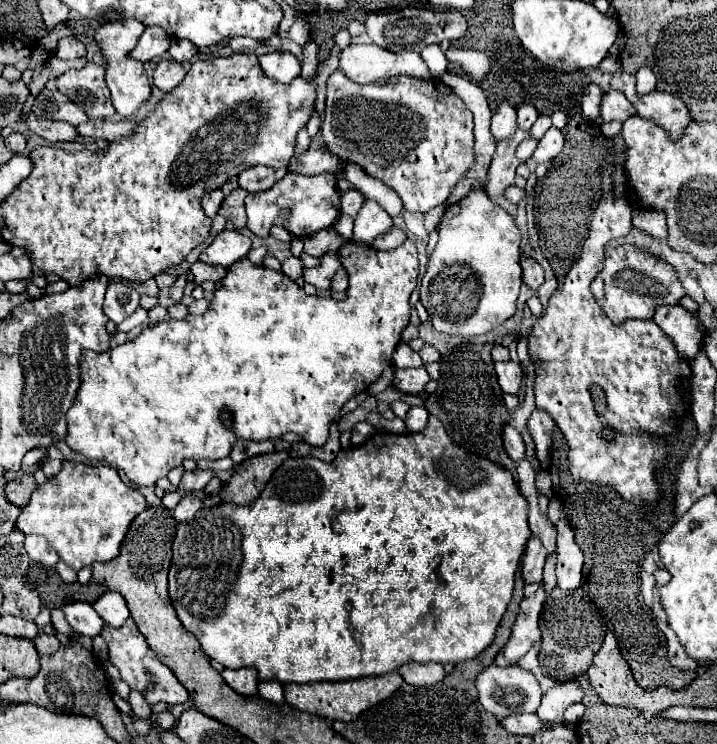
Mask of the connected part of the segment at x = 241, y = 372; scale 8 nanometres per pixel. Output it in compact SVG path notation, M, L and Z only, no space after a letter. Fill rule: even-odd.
M346 240L340 250L338 258L342 267L346 270L349 278L348 290L344 300L332 300L320 298L320 296L308 296L294 280L288 280L284 272L270 270L266 266L256 266L248 258L238 260L228 268L228 274L220 282L218 290L214 292L214 298L210 300L210 308L202 316L186 316L184 320L164 320L154 326L148 326L140 332L140 336L132 342L124 342L122 346L116 346L106 352L84 352L80 358L80 386L76 392L76 398L72 402L72 408L66 413L67 434L65 442L74 452L90 458L90 460L104 460L114 468L124 470L124 474L136 484L136 486L154 486L158 478L166 476L172 468L180 466L182 460L192 458L192 460L218 460L224 456L230 456L230 450L238 438L244 440L270 440L270 438L280 438L286 432L298 434L306 444L310 446L320 446L328 438L328 428L332 418L338 414L342 404L350 400L352 396L368 390L372 382L376 382L382 374L382 370L392 364L392 352L400 342L402 330L410 322L410 294L416 288L416 278L418 278L418 254L416 254L416 244L414 240L406 240L402 246L382 252L376 250L370 244L360 244L354 240ZM230 410L234 426L226 428L220 422L220 412Z

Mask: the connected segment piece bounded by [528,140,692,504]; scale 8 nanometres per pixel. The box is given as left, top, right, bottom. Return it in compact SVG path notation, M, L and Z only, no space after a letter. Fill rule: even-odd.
M610 140L606 144L606 158L602 164L602 200L598 202L592 222L590 222L590 234L584 242L584 250L580 260L572 266L572 270L566 274L564 286L554 292L554 296L548 302L546 314L536 320L530 336L528 336L528 352L532 354L534 362L538 364L538 378L534 382L534 394L536 394L536 406L548 410L548 414L554 418L556 426L564 434L564 440L568 444L568 462L570 472L576 480L588 480L596 484L610 484L624 500L632 504L656 504L658 500L658 480L656 472L666 462L666 448L656 438L652 440L650 434L666 436L676 432L678 420L690 410L690 378L692 370L688 360L680 358L672 340L652 322L652 320L626 320L624 324L612 324L608 316L604 316L602 308L594 300L590 292L592 280L598 276L604 264L604 248L610 240L618 240L626 236L632 228L632 210L626 200L614 198L614 168L616 168L616 156L614 156L614 142ZM592 384L602 386L606 394L606 410L604 414L596 414L594 402L590 396ZM602 428L614 428L618 432L618 438L614 442L606 442L600 438Z

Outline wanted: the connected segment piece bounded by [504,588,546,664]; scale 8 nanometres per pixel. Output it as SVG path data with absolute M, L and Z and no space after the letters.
M538 588L530 598L522 600L520 612L512 626L512 636L510 636L508 644L504 646L504 656L512 664L516 664L518 658L524 656L540 640L538 620L540 620L540 610L542 610L544 600L546 600L544 588Z

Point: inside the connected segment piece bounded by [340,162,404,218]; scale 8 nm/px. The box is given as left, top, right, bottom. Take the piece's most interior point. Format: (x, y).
(373, 189)

